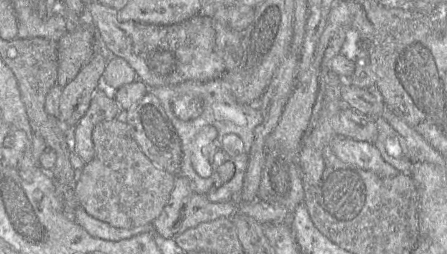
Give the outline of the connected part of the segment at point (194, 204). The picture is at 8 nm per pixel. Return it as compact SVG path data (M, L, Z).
M193 193L184 205L177 235L204 222L232 218L236 211L237 203L211 202L204 195Z

